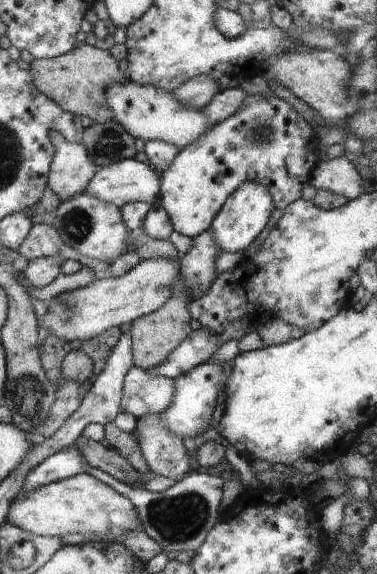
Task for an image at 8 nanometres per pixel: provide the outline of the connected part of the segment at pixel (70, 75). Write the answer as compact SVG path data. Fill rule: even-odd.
M79 44L70 52L51 59L35 59L30 65L33 85L49 100L58 104L65 112L74 115L87 116L93 123L107 122L114 118L107 106L106 91L116 83L127 79L118 66L118 61L109 51Z

